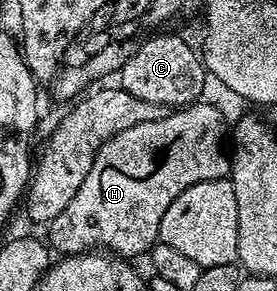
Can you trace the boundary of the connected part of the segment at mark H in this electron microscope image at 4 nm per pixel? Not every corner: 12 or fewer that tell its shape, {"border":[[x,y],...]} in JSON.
{"border":[[199,100],[105,142],[48,223],[62,256],[127,260],[172,200],[229,175]]}

